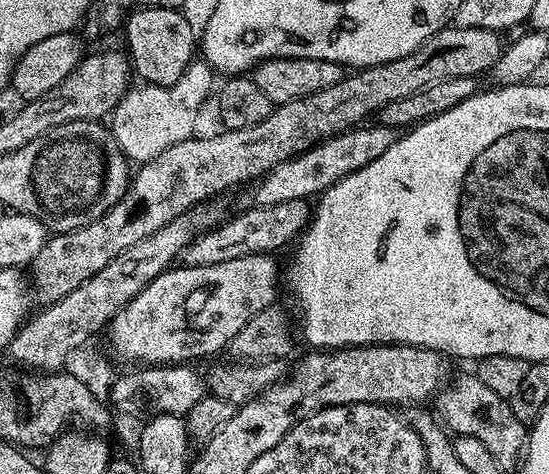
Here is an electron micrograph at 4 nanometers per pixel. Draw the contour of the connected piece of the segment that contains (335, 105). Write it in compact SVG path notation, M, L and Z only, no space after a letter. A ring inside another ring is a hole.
M453 24L430 35L422 47L410 51L410 55L402 55L402 59L356 69L334 83L334 87L326 87L322 91L314 91L314 95L275 106L271 115L262 119L262 123L254 123L254 127L224 129L213 137L193 135L162 151L162 155L154 160L143 162L137 168L140 169L137 173L135 170L123 199L115 207L107 209L101 217L80 229L69 233L52 233L42 251L38 251L30 272L41 279L40 283L44 286L43 302L52 304L64 298L86 279L97 274L114 256L122 255L126 247L142 243L142 239L154 235L154 231L166 227L166 223L178 219L178 215L203 206L203 201L243 181L251 182L262 177L278 167L278 163L313 149L320 141L359 126L368 119L363 117L371 113L372 116L379 114L386 103L406 99L406 95L414 95L450 79L476 79L479 73L487 74L494 63L498 63L500 53L504 50L505 42L500 41L500 37L501 34L495 29Z

